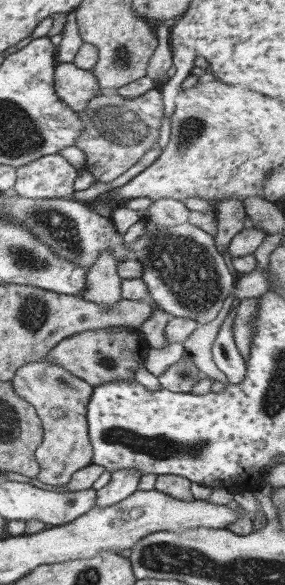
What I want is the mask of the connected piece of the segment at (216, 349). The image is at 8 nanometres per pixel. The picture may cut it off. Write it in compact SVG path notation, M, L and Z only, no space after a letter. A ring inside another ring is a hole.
M232 307L228 310L211 345L212 361L227 377L229 383L240 383L245 374L245 362L243 357L238 354L233 340L232 326L235 308Z

